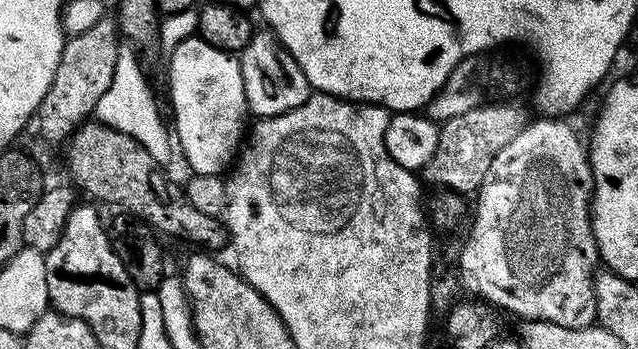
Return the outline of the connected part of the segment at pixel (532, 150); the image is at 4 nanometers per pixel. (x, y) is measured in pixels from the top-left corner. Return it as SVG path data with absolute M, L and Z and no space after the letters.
M533 119L526 128L522 129L512 142L507 143L499 151L498 156L491 163L489 173L486 174L485 180L478 189L478 195L475 197L475 199L477 198L476 221L473 222L472 230L468 234L468 242L460 252L460 272L458 271L458 276L463 283L464 280L468 283L470 291L477 292L475 295L481 301L487 302L500 310L505 308L506 311L513 312L516 318L545 320L546 322L554 322L558 326L570 326L571 328L586 328L596 320L596 295L594 294L596 282L594 273L597 271L598 261L600 260L600 252L596 249L596 239L592 229L592 213L590 211L594 191L592 167L588 164L585 141L580 141L579 134L567 124L569 122L567 119L539 119Z

